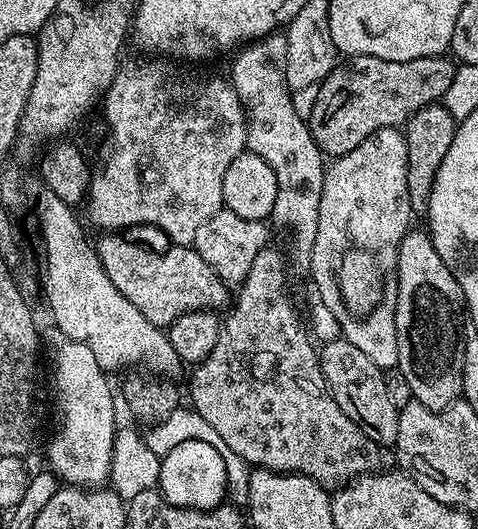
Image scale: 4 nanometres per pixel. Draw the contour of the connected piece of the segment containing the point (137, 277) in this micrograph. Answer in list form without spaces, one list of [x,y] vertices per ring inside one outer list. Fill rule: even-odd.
[[[104,233],[99,240],[95,240],[94,248],[102,269],[106,269],[106,277],[114,283],[114,289],[130,301],[156,327],[167,329],[179,315],[185,315],[191,311],[207,311],[209,309],[227,308],[230,303],[229,284],[223,283],[202,261],[202,257],[196,252],[195,246],[177,247],[169,246],[169,251],[159,255],[156,251],[147,251],[128,239],[123,239],[120,233]]]

